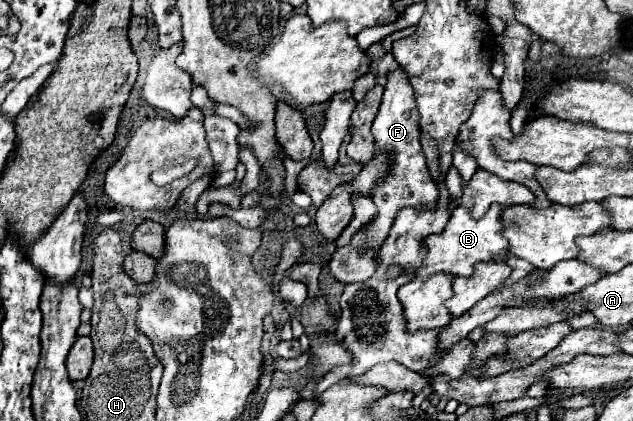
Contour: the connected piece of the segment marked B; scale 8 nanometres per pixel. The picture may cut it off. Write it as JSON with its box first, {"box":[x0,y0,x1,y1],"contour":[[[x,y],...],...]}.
{"box":[414,205,510,279],"contour":[[[490,205],[490,209],[480,219],[474,219],[474,217],[470,217],[468,209],[456,207],[452,211],[450,221],[444,227],[444,231],[436,233],[436,235],[428,235],[424,239],[424,247],[428,247],[428,253],[424,257],[424,265],[420,265],[420,269],[414,269],[414,279],[430,277],[432,273],[470,277],[474,271],[474,263],[492,261],[496,255],[502,255],[506,259],[510,253],[508,253],[508,241],[502,235],[504,221],[500,219],[500,213],[502,213],[500,205]]]}

